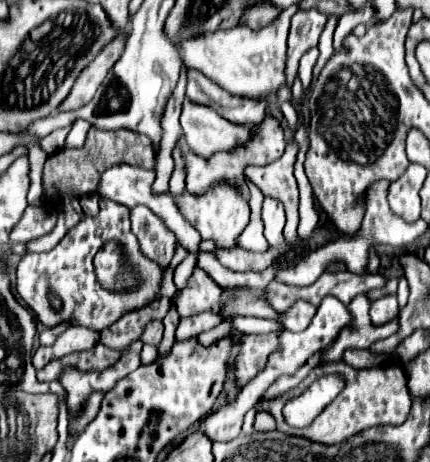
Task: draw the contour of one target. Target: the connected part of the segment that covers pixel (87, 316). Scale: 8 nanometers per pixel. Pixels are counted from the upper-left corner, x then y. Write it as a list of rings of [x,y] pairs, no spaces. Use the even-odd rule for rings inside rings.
[[[113,200],[99,202],[101,210],[97,216],[89,218],[85,216],[77,226],[73,226],[65,238],[51,250],[41,254],[26,254],[19,262],[19,274],[17,274],[17,292],[21,300],[35,312],[39,322],[47,328],[57,326],[61,322],[75,322],[81,326],[87,326],[91,330],[103,330],[111,326],[115,320],[119,320],[123,314],[141,308],[131,306],[133,294],[119,294],[119,292],[107,292],[99,288],[99,280],[95,280],[95,268],[93,258],[103,248],[107,240],[119,240],[127,252],[127,258],[143,258],[141,266],[133,266],[139,276],[143,276],[141,288],[145,290],[145,304],[153,302],[159,296],[159,282],[163,276],[163,268],[155,266],[149,258],[145,258],[139,252],[139,244],[135,234],[129,226],[129,208],[123,204],[117,204]],[[51,298],[61,300],[61,308],[55,310],[51,306]]]

